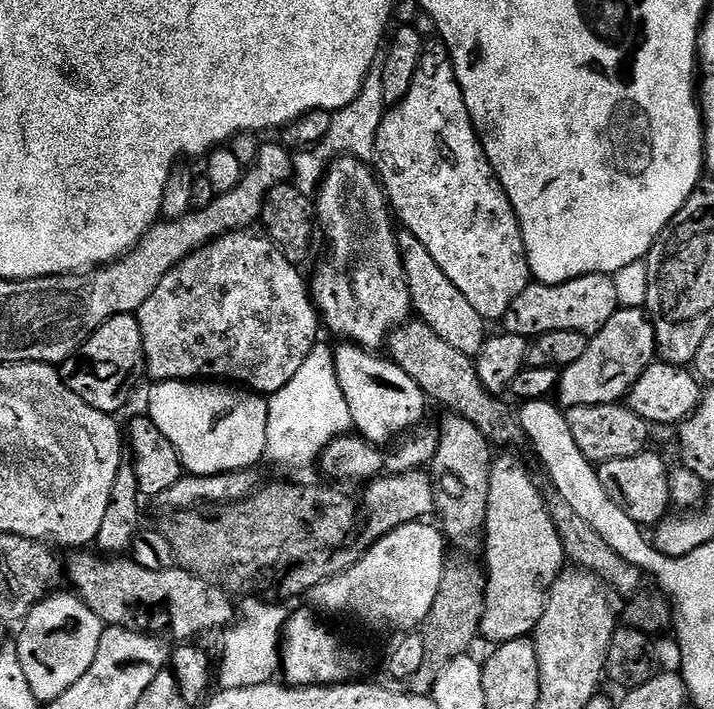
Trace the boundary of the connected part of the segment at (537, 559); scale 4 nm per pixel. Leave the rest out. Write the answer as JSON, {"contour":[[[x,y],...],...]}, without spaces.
{"contour":[[[508,454],[512,456],[497,455],[492,462],[490,470],[490,498],[488,499],[488,509],[486,510],[486,522],[482,533],[482,545],[488,551],[488,564],[486,563],[487,584],[484,592],[485,610],[482,614],[479,635],[488,639],[492,646],[499,646],[510,642],[511,640],[523,640],[531,637],[535,633],[538,622],[544,613],[544,607],[548,601],[548,592],[552,589],[552,584],[560,577],[560,573],[565,571],[566,557],[562,550],[562,538],[558,538],[558,530],[552,521],[552,515],[548,512],[548,500],[546,496],[540,493],[540,488],[536,485],[536,480],[532,477],[532,472],[516,457],[516,454]]]}

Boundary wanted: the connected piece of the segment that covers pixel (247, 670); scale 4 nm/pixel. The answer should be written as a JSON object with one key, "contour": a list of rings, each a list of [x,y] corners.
{"contour":[[[260,598],[245,599],[248,601],[244,604],[243,617],[231,625],[229,636],[224,640],[224,657],[218,660],[218,680],[223,687],[262,686],[269,683],[281,667],[280,650],[286,612],[276,604],[263,604],[256,599]]]}

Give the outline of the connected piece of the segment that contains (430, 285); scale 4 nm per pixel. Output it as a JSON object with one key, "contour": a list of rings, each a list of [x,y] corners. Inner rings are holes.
{"contour":[[[406,230],[401,231],[398,243],[400,257],[406,270],[406,282],[410,286],[413,313],[423,320],[426,326],[430,326],[430,330],[434,330],[438,338],[450,342],[454,350],[462,350],[462,354],[476,357],[482,350],[486,339],[484,316],[478,314],[478,310],[474,310],[474,306],[466,302],[466,294],[462,294],[462,290],[458,290],[458,286],[454,286],[454,282],[450,282],[450,278],[442,274],[442,266],[438,266],[438,262],[430,258],[430,250],[426,250],[426,246],[422,246],[422,242],[414,238],[414,234]]]}

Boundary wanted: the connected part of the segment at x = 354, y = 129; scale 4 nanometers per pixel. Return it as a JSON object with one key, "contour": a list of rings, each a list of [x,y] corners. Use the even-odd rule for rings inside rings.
{"contour":[[[376,59],[372,63],[372,69],[368,71],[368,77],[364,80],[364,89],[360,96],[350,102],[350,106],[340,109],[333,115],[330,122],[330,132],[322,142],[311,150],[300,150],[295,153],[292,170],[296,189],[302,194],[311,197],[320,187],[321,180],[329,164],[337,156],[357,156],[365,162],[371,161],[376,155],[376,139],[378,138],[378,126],[382,126],[386,105],[384,102],[384,87],[382,86],[383,59]]]}

